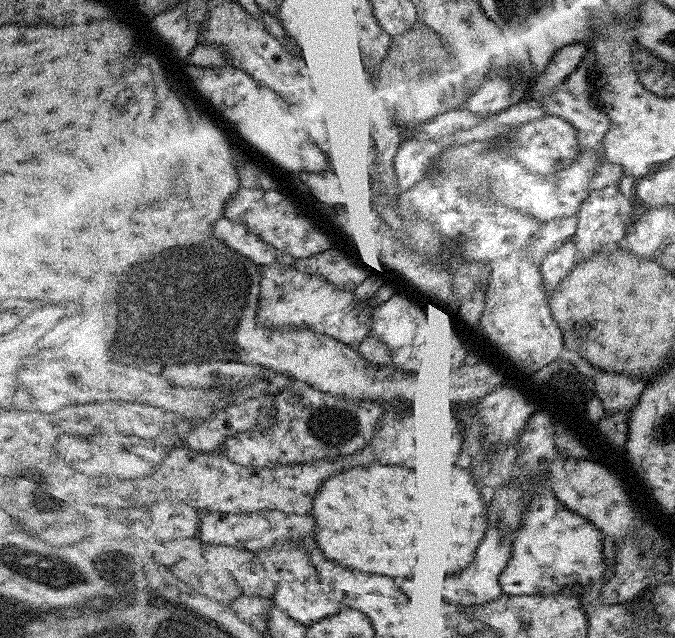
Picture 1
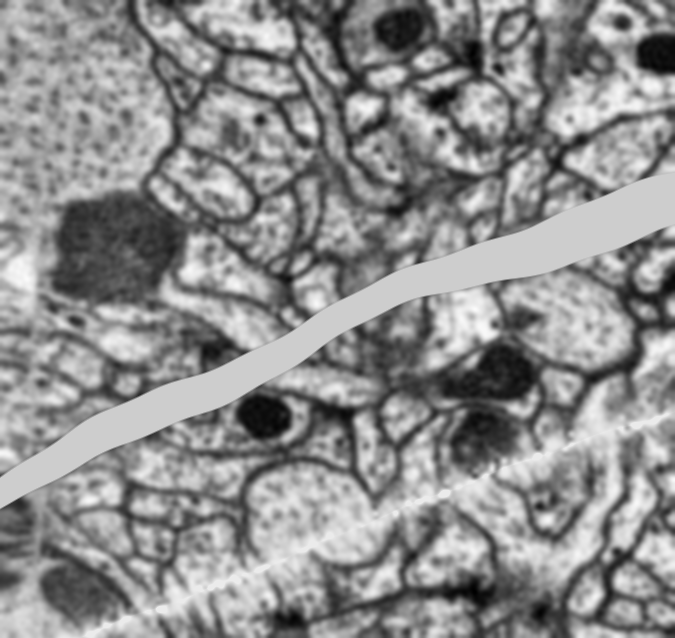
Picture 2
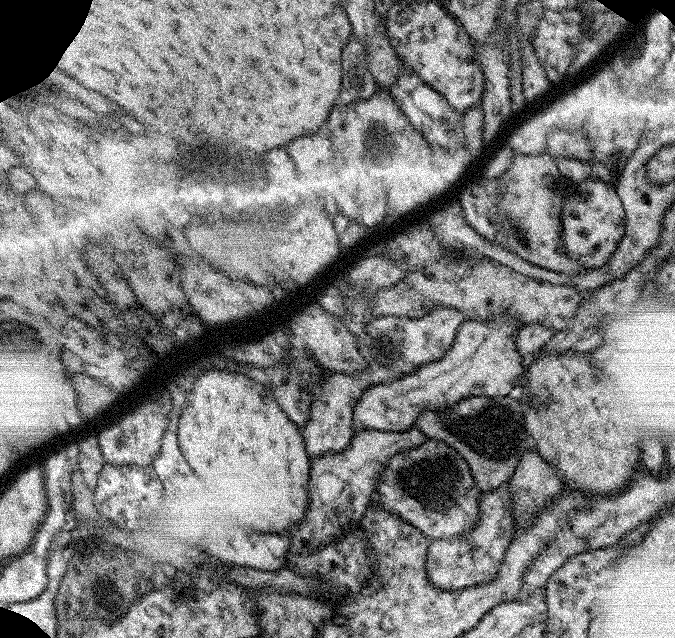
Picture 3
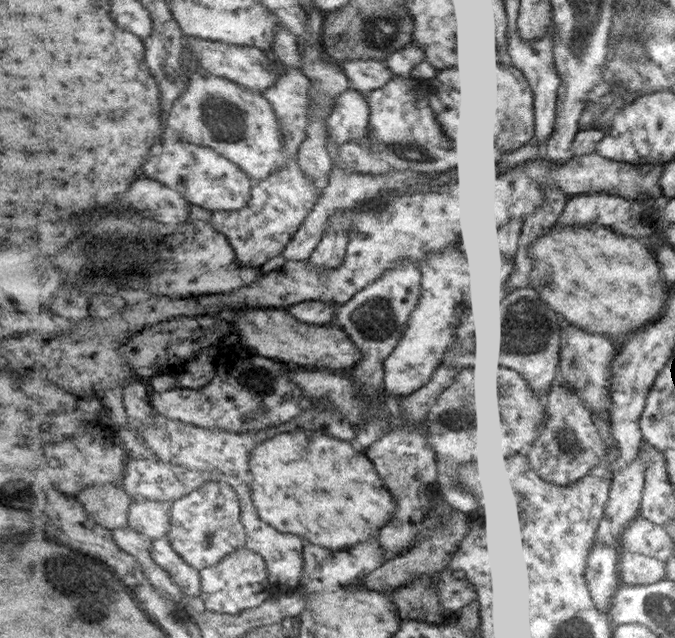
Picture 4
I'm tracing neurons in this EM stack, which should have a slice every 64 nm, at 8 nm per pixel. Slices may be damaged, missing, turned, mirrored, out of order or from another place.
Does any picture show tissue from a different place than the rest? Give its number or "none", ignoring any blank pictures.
none

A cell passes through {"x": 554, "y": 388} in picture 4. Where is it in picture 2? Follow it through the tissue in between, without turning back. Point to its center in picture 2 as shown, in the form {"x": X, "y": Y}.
{"x": 551, "y": 509}

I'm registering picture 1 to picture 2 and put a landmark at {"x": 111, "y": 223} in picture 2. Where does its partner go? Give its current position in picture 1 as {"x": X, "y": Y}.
{"x": 174, "y": 279}

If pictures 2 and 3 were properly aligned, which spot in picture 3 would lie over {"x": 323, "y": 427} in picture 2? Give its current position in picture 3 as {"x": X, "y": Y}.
{"x": 295, "y": 367}

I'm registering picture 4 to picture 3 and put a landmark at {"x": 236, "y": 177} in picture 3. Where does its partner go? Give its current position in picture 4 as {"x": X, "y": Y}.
{"x": 123, "y": 223}

